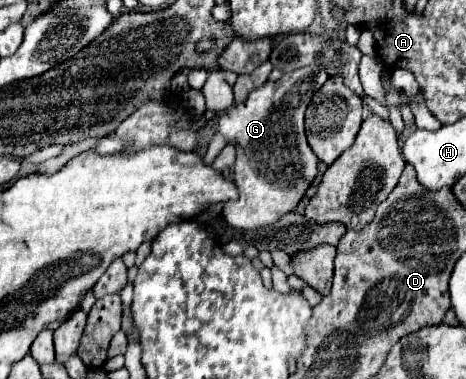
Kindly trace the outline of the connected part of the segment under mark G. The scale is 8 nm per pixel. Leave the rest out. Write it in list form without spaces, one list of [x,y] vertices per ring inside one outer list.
[[[314,62],[306,68],[282,74],[278,82],[266,82],[262,88],[250,92],[246,102],[232,106],[228,112],[220,116],[218,134],[222,134],[228,144],[236,146],[236,164],[232,172],[234,172],[234,184],[238,188],[238,198],[228,200],[222,210],[222,218],[232,228],[256,230],[260,226],[274,224],[284,214],[292,212],[296,204],[302,200],[306,188],[310,186],[310,182],[318,172],[318,158],[308,146],[304,134],[304,112],[314,92],[320,90],[326,80],[328,80],[326,66],[322,62]]]

